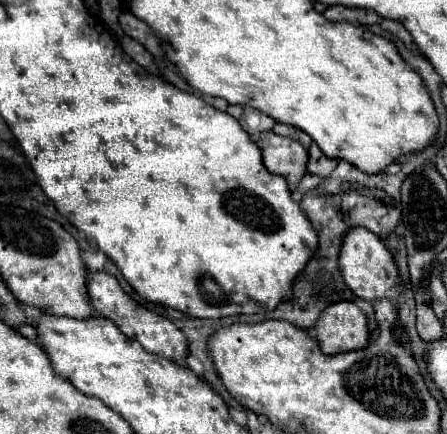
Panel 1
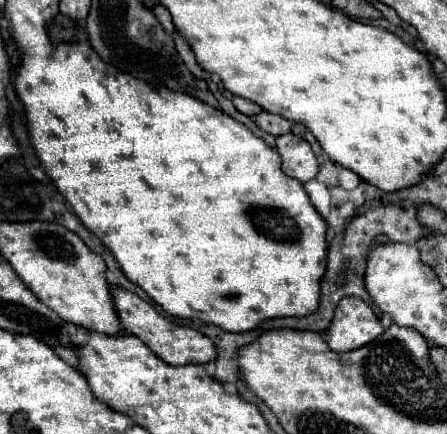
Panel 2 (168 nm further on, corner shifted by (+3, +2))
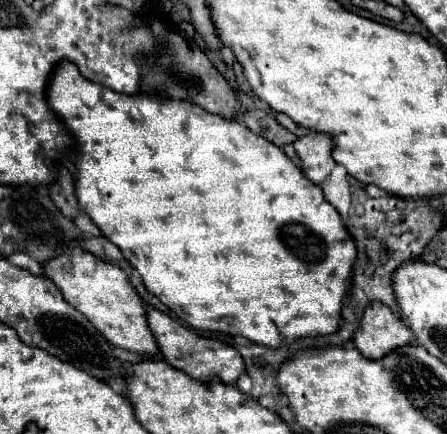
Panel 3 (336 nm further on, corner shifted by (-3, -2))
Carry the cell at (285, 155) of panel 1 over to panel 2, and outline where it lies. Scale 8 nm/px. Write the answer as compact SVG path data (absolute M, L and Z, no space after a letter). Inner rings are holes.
M293 133L277 137L277 153L283 159L281 169L285 171L285 175L301 183L315 179L315 175L319 173L319 161L313 155L311 145L305 139L295 137Z

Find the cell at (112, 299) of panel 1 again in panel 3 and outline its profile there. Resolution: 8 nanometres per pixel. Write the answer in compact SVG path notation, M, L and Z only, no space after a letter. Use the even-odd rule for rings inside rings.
M149 307L147 311L147 323L149 329L157 341L157 347L161 351L161 357L175 369L185 371L187 375L207 381L213 377L219 377L221 381L233 385L237 381L237 377L243 373L243 359L241 355L227 343L219 341L219 339L209 339L209 337L201 337L197 335L193 329L189 329L187 325L183 325L177 319L171 319L167 313L157 311L153 307Z

